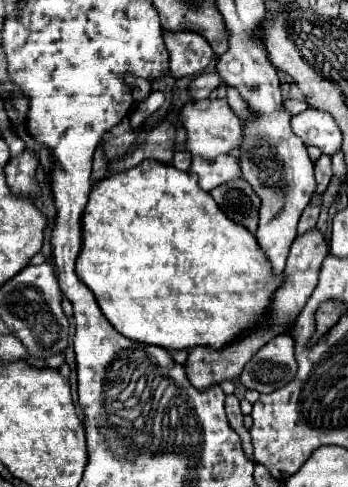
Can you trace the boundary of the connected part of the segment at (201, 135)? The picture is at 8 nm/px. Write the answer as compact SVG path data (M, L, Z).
M204 99L204 101L194 101L184 105L182 113L180 113L182 125L188 131L188 151L192 155L200 155L204 159L214 159L222 153L230 153L232 149L238 149L240 141L242 141L242 121L236 117L236 113L228 107L226 99Z

